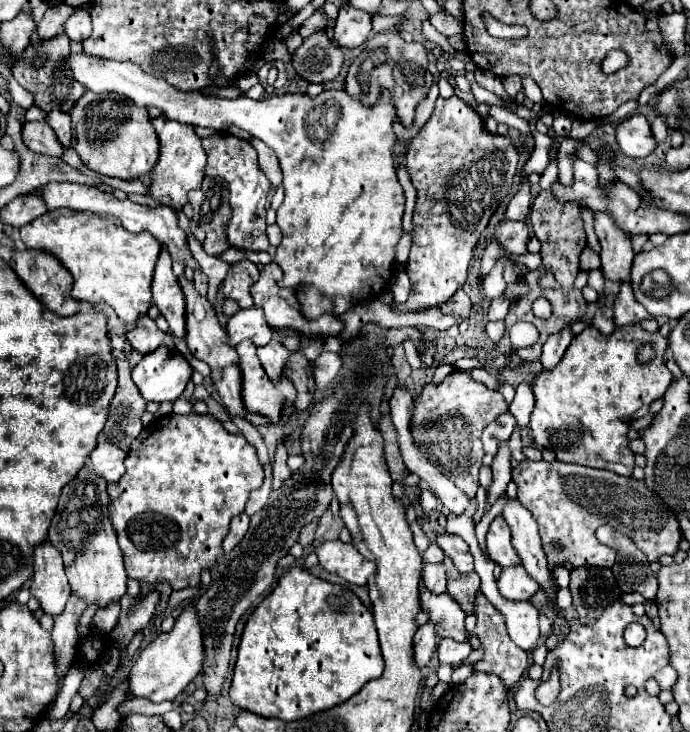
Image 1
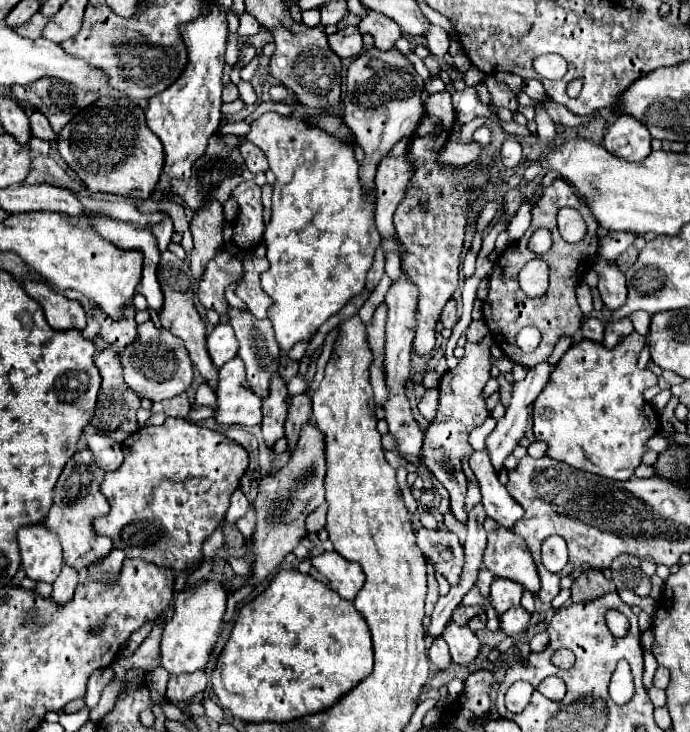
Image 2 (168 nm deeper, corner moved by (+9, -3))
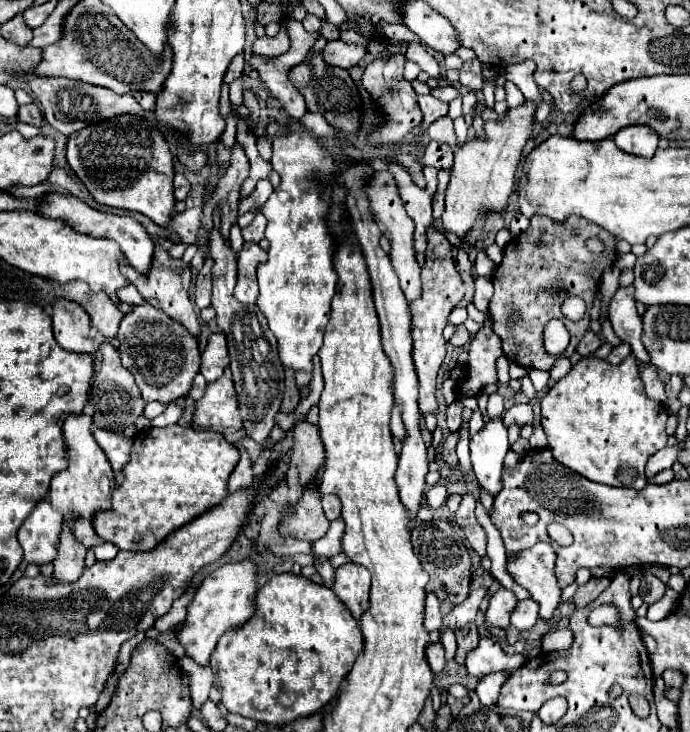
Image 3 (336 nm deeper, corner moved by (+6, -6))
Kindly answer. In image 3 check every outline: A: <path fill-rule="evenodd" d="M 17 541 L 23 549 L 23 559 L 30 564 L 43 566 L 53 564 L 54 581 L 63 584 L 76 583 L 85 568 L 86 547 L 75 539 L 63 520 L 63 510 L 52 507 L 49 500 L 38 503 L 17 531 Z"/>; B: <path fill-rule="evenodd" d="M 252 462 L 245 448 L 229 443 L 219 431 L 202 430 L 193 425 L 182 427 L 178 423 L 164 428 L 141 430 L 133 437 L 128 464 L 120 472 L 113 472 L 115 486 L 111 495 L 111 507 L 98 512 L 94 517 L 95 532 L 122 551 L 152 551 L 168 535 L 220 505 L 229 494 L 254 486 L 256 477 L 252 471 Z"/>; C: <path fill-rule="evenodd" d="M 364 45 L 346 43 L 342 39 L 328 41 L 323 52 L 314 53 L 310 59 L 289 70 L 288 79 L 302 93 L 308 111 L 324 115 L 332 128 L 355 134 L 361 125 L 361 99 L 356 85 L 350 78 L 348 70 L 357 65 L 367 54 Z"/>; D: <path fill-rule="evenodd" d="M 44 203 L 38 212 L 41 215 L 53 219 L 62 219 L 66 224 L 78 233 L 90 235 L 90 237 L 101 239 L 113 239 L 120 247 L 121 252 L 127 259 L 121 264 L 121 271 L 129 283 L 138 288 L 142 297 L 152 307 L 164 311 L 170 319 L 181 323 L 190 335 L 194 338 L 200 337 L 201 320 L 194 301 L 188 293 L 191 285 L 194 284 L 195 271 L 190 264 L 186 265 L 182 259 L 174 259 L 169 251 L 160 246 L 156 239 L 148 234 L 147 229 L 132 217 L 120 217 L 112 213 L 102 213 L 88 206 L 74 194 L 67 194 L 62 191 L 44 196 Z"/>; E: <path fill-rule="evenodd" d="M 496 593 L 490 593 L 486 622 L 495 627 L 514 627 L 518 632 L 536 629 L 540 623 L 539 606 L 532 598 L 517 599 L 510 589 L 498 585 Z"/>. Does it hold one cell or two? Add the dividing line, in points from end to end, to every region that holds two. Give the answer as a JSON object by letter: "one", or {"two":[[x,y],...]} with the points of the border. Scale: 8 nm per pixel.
{"A":{"two":[[64,523],[61,527],[53,562]]},"B":{"two":[[239,447],[240,455],[238,461],[227,478],[227,490],[229,493]]},"C":{"two":[[323,52],[322,57],[328,63],[341,66],[347,70]]},"D":{"two":[[156,241],[150,268],[147,271],[141,273],[126,263]]},"E":{"two":[[519,600],[510,615],[509,621],[511,625]]}}

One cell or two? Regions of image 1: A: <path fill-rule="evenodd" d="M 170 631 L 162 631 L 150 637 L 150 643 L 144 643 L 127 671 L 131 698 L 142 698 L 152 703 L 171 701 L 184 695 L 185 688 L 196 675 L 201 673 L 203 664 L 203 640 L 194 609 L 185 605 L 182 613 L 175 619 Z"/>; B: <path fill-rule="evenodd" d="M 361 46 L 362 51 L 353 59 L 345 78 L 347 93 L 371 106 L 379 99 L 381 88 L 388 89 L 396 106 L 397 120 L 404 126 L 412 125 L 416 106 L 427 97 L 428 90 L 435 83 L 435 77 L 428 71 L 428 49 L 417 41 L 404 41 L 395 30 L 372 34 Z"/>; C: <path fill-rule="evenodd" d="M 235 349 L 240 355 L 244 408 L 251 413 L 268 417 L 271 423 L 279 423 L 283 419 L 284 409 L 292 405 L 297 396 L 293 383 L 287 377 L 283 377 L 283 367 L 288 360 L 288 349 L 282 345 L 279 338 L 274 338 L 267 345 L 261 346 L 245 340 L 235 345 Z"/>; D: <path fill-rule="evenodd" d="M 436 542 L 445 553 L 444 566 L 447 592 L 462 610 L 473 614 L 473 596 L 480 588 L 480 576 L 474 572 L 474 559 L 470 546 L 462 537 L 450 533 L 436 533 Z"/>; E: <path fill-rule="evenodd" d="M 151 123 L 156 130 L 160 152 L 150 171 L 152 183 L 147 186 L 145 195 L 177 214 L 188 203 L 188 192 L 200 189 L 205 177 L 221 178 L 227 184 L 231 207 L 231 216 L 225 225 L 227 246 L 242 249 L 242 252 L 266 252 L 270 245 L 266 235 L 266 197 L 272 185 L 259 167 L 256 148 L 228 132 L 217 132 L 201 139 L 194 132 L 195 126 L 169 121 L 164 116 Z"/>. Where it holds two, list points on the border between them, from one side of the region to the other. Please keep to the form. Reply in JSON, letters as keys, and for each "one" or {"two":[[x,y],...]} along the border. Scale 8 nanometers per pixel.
{"A":"one","B":"one","C":{"two":[[257,346],[255,356],[263,370],[273,379],[280,375],[282,376]]},"D":{"two":[[446,556],[459,572],[467,574],[473,572]]},"E":{"two":[[201,139],[201,147],[206,155],[205,176]]}}

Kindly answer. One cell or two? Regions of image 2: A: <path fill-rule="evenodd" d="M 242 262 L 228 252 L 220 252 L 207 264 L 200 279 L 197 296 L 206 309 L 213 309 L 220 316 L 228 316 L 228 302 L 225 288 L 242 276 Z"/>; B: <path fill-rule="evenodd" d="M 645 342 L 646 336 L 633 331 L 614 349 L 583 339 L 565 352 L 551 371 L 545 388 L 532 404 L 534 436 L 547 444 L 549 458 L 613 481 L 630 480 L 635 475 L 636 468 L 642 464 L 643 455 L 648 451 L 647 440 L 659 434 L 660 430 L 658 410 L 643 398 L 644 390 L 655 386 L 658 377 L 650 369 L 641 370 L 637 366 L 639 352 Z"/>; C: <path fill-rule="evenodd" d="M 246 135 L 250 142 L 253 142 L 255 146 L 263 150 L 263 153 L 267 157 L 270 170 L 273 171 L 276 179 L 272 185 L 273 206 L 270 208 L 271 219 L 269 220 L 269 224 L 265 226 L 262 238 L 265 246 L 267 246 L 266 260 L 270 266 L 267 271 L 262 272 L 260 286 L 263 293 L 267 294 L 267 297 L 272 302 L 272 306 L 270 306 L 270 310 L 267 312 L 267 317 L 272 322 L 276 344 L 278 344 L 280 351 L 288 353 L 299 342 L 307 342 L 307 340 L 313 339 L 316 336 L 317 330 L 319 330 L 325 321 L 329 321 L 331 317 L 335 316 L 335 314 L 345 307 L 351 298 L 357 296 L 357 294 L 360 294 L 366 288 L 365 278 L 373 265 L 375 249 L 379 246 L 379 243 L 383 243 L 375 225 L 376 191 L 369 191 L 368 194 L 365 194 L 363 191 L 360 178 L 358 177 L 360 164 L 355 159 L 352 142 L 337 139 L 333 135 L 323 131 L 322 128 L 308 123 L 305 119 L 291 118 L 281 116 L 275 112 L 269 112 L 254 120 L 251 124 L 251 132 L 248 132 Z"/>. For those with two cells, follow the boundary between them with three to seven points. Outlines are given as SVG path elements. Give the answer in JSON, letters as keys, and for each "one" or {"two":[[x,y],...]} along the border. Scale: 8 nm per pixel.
{"A":"one","B":"one","C":"one"}

